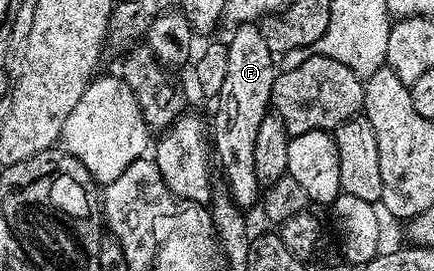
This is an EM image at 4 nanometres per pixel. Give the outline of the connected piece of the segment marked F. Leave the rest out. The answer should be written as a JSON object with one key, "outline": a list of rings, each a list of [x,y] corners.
{"outline":[[[254,22],[242,23],[236,26],[231,32],[231,39],[226,40],[228,49],[228,60],[226,62],[225,77],[221,81],[221,89],[217,96],[219,104],[215,107],[215,131],[213,127],[213,151],[219,157],[217,165],[223,169],[225,186],[227,193],[233,197],[233,201],[240,209],[248,209],[260,202],[261,188],[257,181],[257,173],[253,170],[253,144],[257,141],[257,133],[261,130],[261,121],[265,121],[265,117],[269,114],[271,107],[271,90],[275,84],[275,76],[277,74],[277,59],[269,49],[269,45],[265,45],[265,37],[263,36],[262,26],[256,25]]]}

